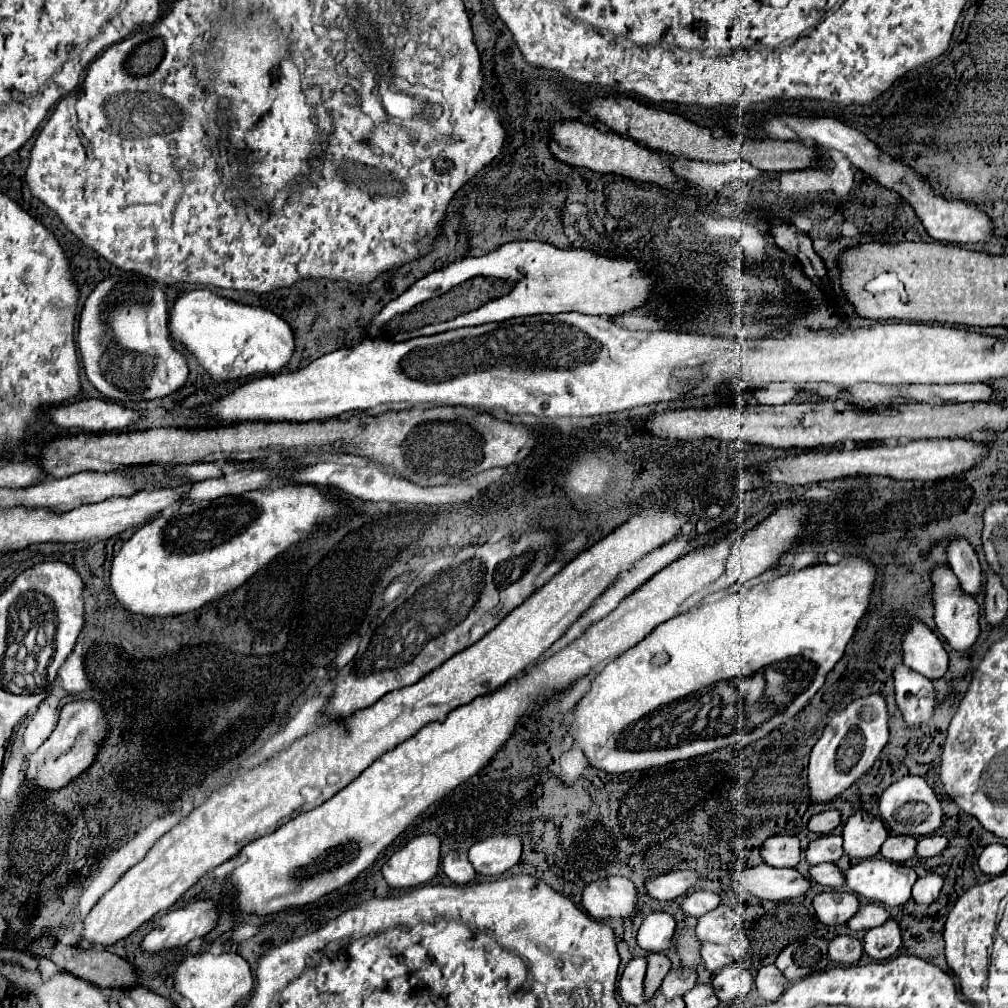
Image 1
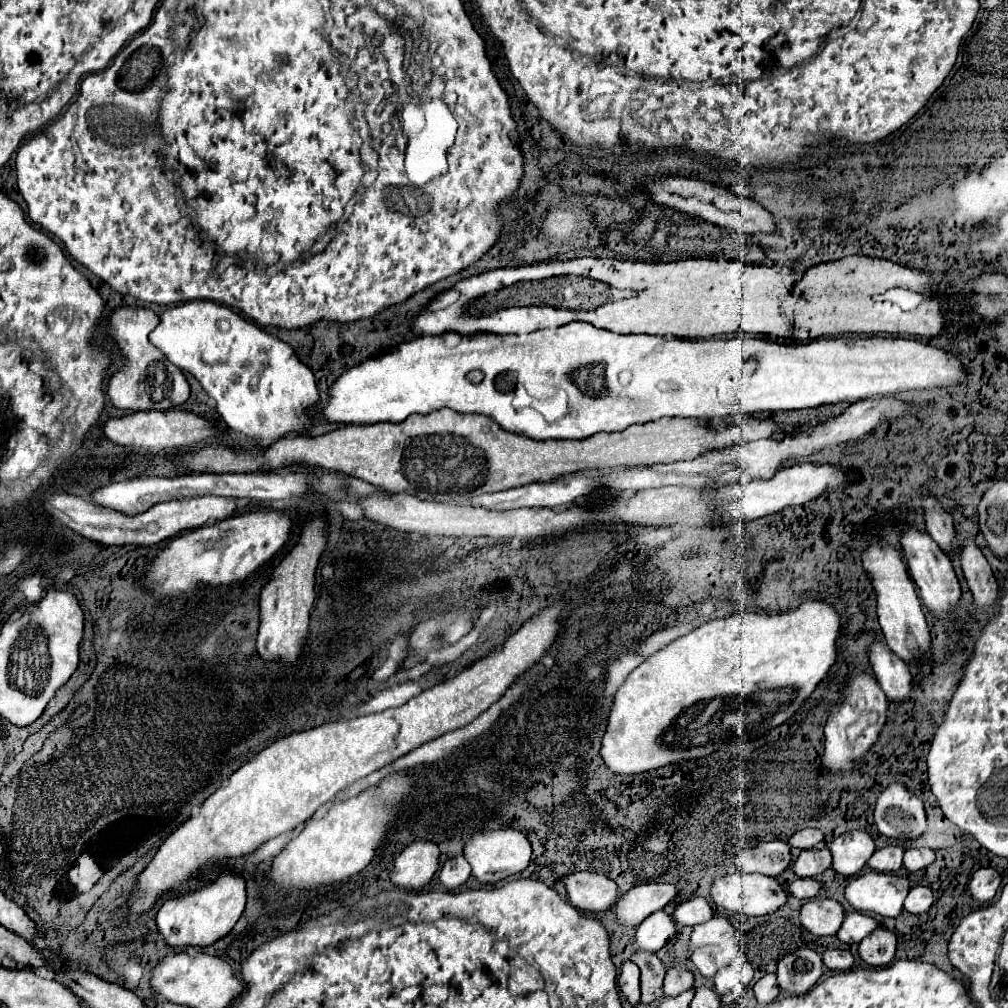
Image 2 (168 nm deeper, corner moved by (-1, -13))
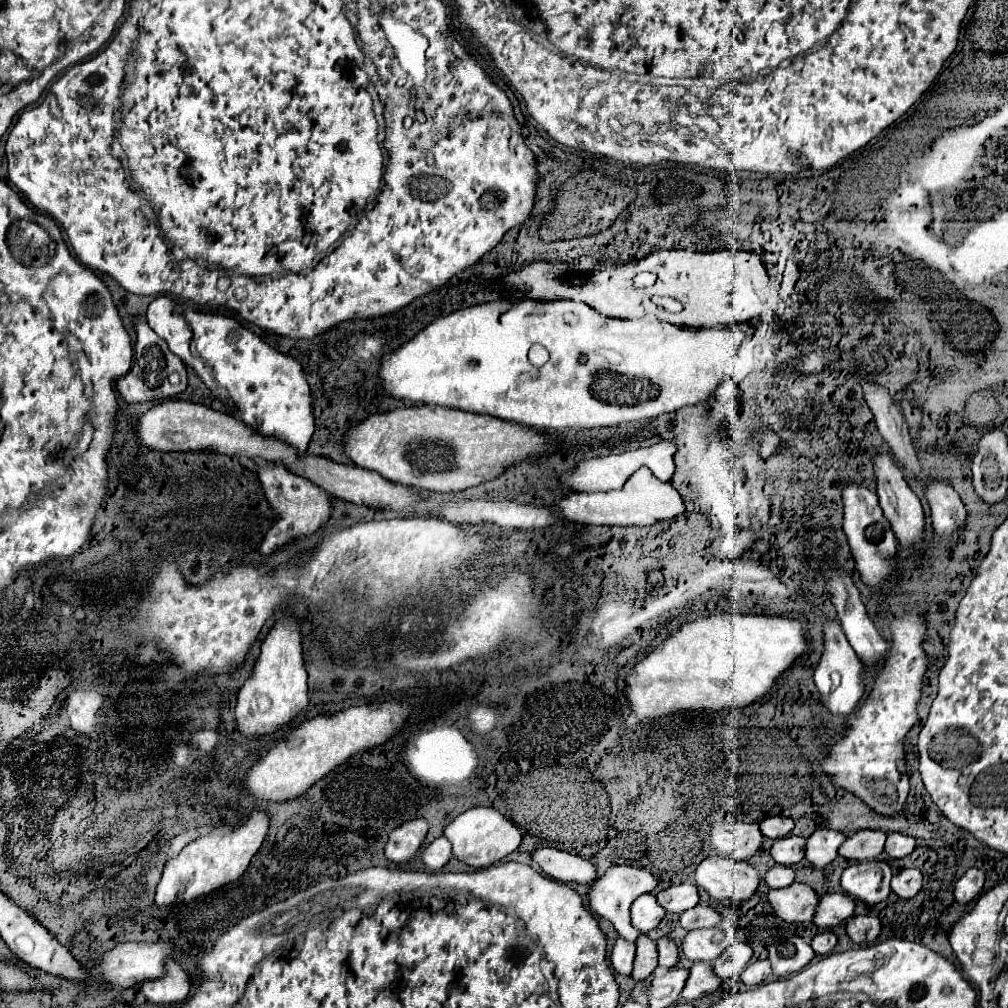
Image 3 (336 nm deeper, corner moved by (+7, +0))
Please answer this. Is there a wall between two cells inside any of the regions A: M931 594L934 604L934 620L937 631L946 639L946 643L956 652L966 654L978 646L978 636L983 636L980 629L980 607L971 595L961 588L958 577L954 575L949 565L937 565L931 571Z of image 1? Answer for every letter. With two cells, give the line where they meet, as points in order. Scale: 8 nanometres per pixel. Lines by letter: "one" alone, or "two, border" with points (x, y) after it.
A: one

